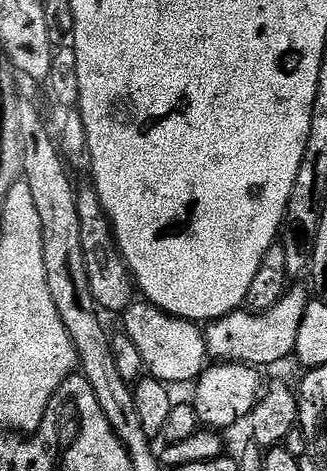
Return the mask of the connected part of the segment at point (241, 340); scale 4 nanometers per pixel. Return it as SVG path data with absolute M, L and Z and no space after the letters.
M292 285L287 293L281 296L281 300L277 300L277 304L273 304L273 308L269 308L269 312L256 314L240 308L235 313L227 314L224 318L219 318L216 322L210 323L205 330L208 359L219 364L235 361L240 366L254 366L256 368L275 366L278 362L285 361L287 357L290 359L295 352L297 332L301 329L301 320L305 317L305 310L309 301L308 291L306 289L303 291L299 286L302 285Z

